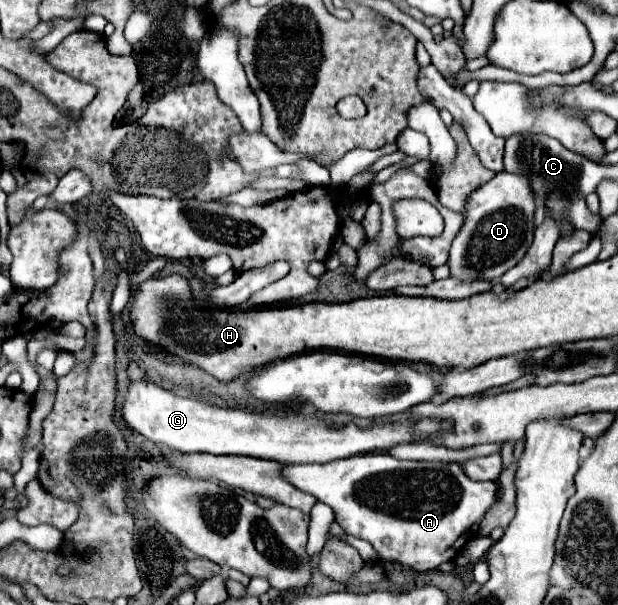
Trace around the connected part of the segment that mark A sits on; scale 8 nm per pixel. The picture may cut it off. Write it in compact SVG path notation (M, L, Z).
M357 454L357 456L349 456L349 458L341 458L341 460L333 460L333 462L327 462L327 464L289 464L285 466L285 478L297 486L299 490L303 492L309 492L313 494L319 502L331 506L335 510L335 516L337 516L337 524L351 536L355 538L363 538L367 542L373 544L373 548L379 552L379 558L381 560L389 560L389 562L399 562L399 564L405 564L409 568L415 568L417 572L425 572L425 570L435 570L439 564L443 562L451 562L453 556L459 556L459 552L463 550L465 542L469 540L469 534L471 538L477 536L479 532L479 522L483 518L483 514L497 502L497 492L499 492L499 484L497 482L475 482L471 480L465 472L463 472L463 466L461 464L455 464L455 462L407 462L407 460L397 460L393 458L391 454Z

